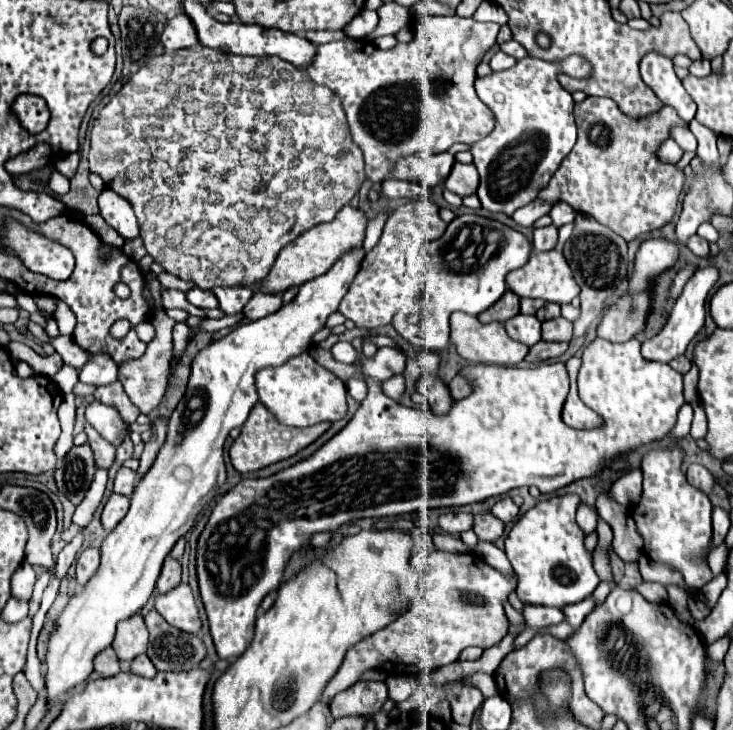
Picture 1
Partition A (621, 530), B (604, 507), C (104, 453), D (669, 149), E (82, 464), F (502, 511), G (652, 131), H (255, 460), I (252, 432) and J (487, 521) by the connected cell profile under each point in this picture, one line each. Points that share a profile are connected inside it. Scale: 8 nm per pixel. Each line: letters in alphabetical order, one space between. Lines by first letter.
A B
C
D
E
F
G
H I
J

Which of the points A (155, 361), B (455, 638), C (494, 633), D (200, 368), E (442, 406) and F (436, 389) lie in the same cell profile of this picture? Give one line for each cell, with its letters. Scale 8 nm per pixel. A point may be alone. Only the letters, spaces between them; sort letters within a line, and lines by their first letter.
A
B C
D
E F

